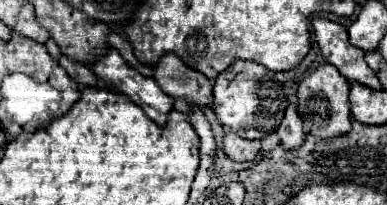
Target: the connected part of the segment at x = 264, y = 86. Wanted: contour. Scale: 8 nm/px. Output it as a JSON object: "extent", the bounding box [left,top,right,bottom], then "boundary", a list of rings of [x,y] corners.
{"extent":[214,61,288,141],"boundary":[[[236,61],[226,71],[216,77],[214,83],[214,113],[218,121],[228,129],[248,141],[260,141],[274,133],[282,123],[288,99],[282,83],[266,67],[254,61]]]}

